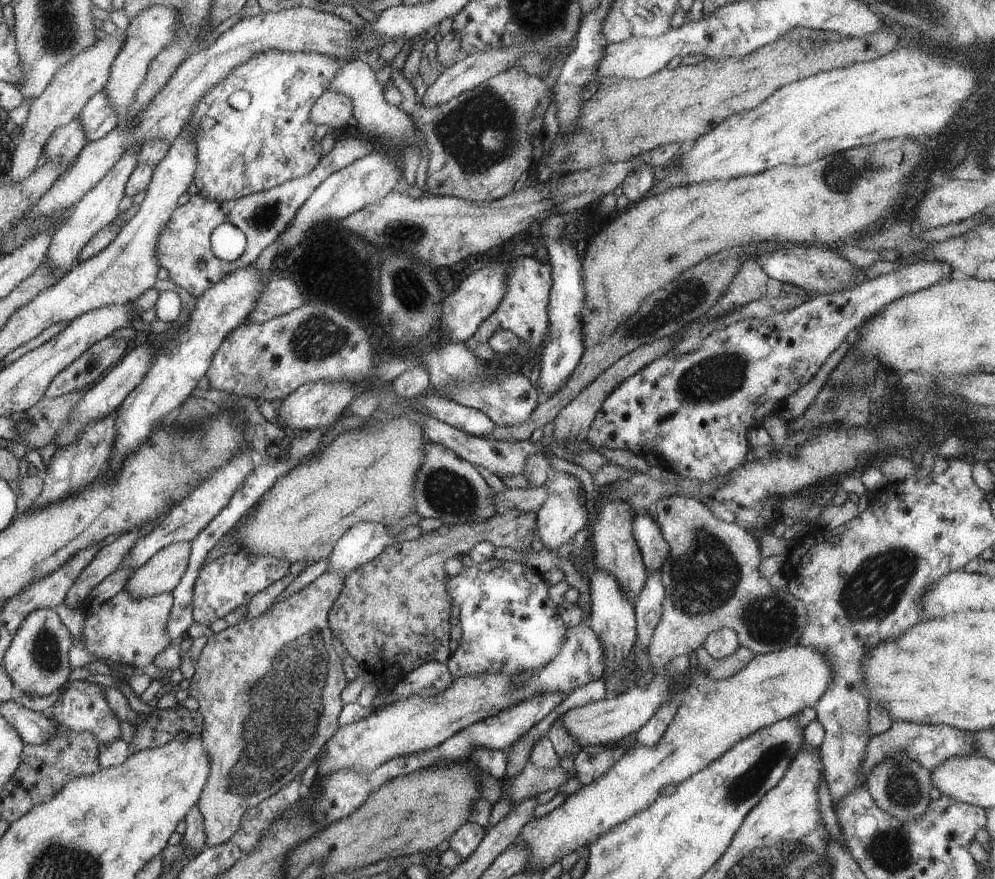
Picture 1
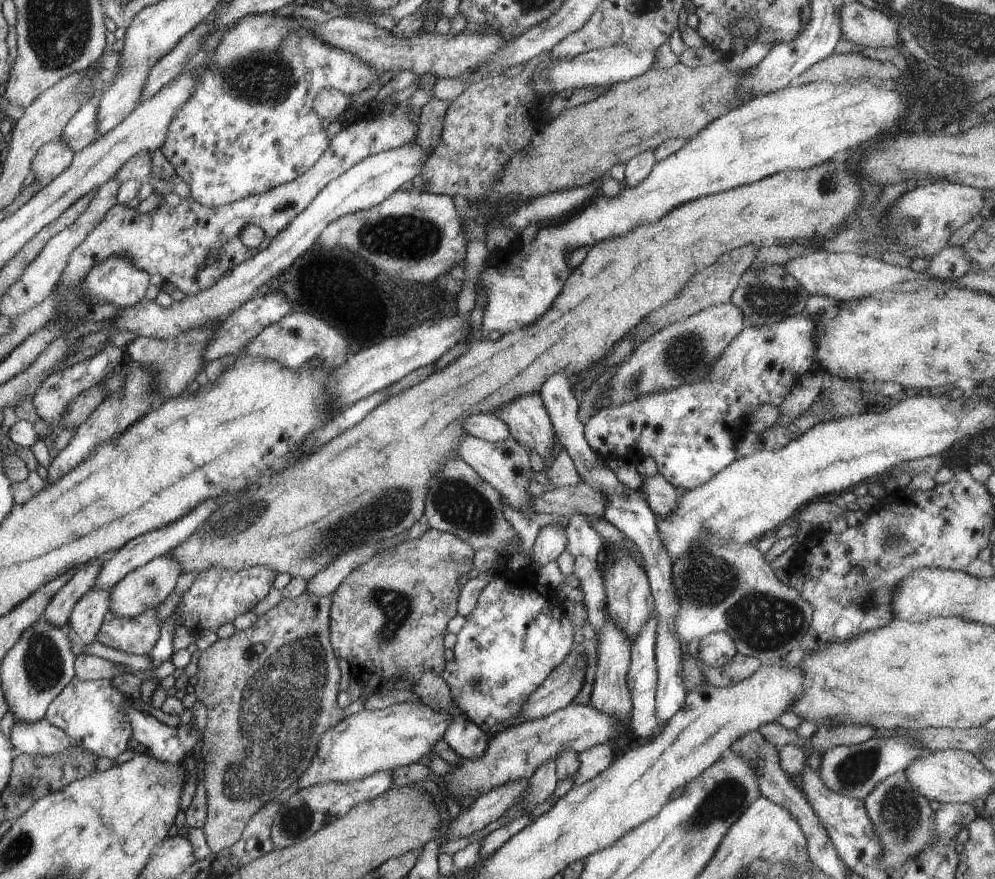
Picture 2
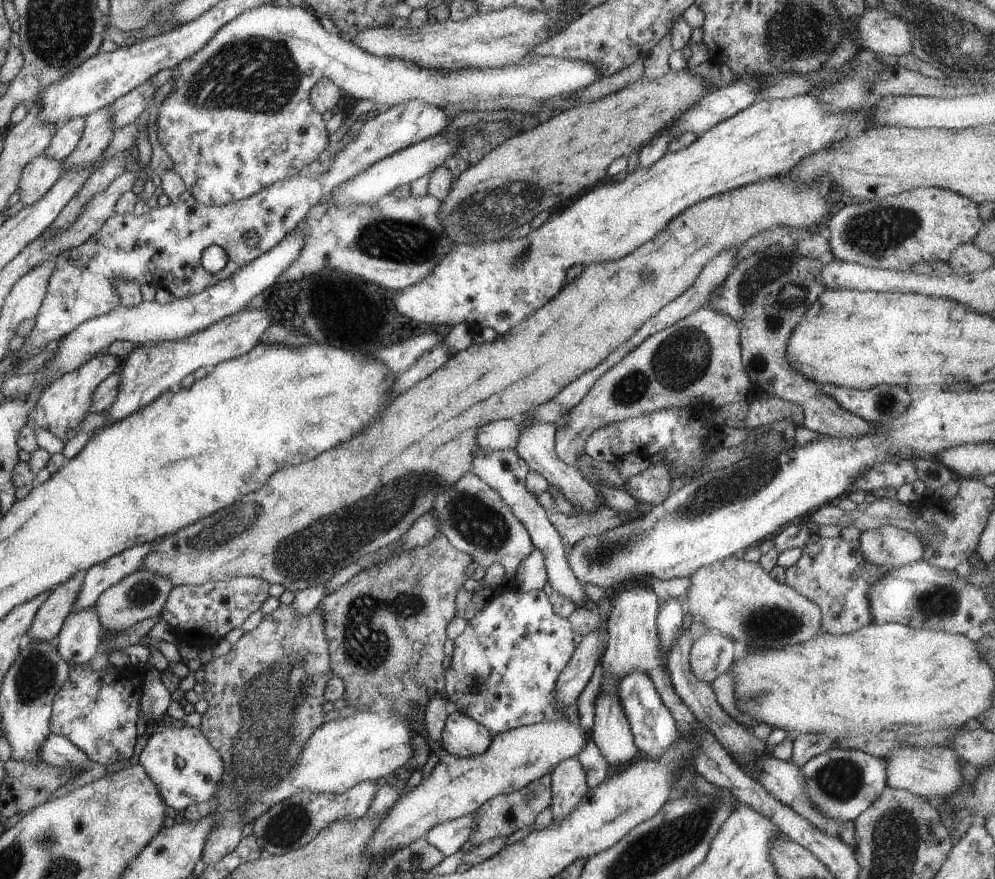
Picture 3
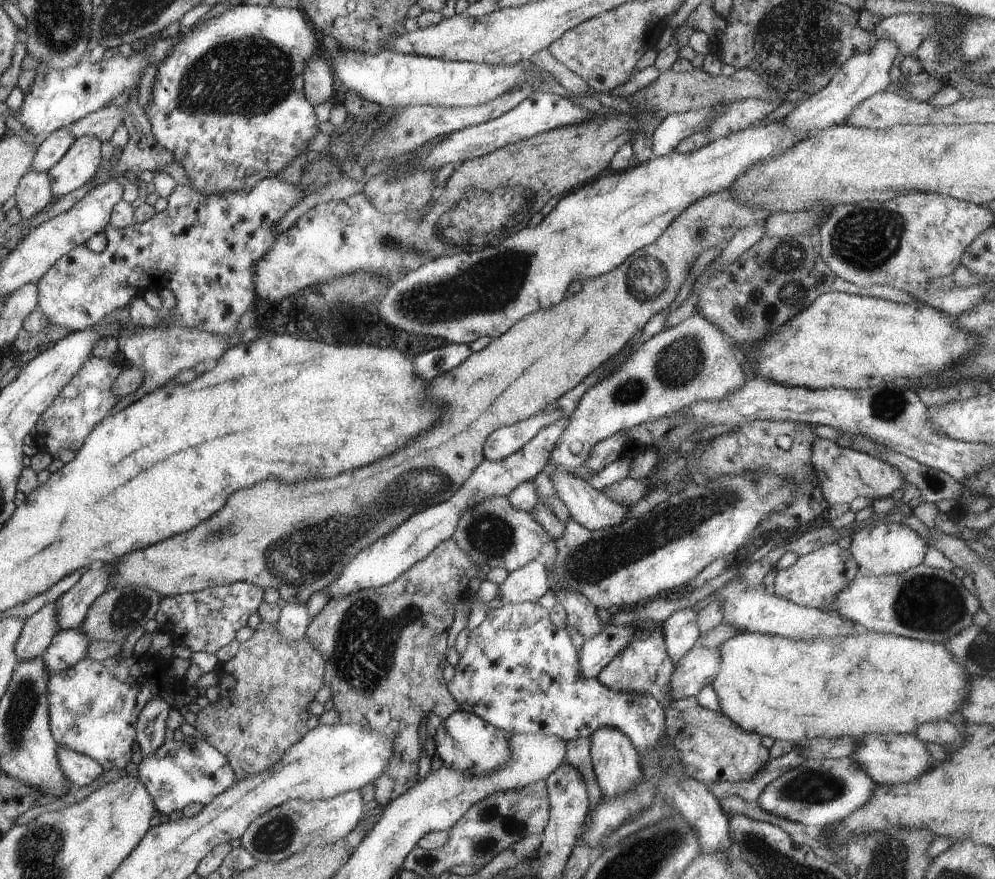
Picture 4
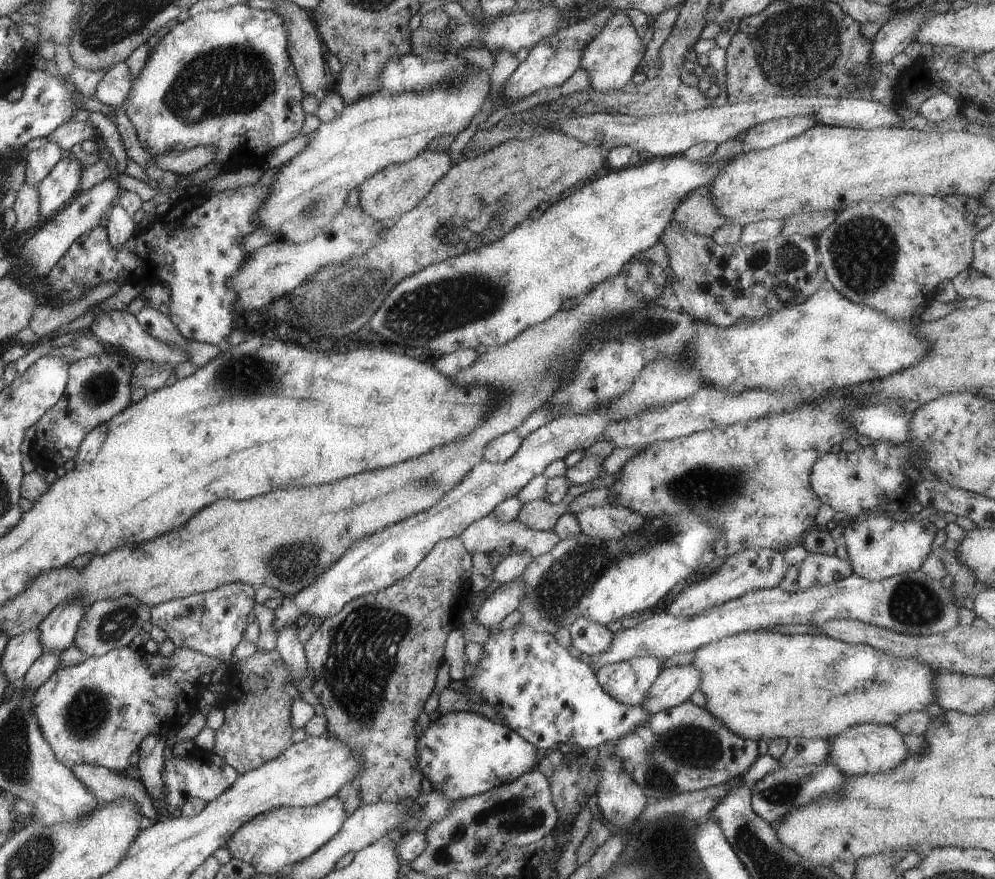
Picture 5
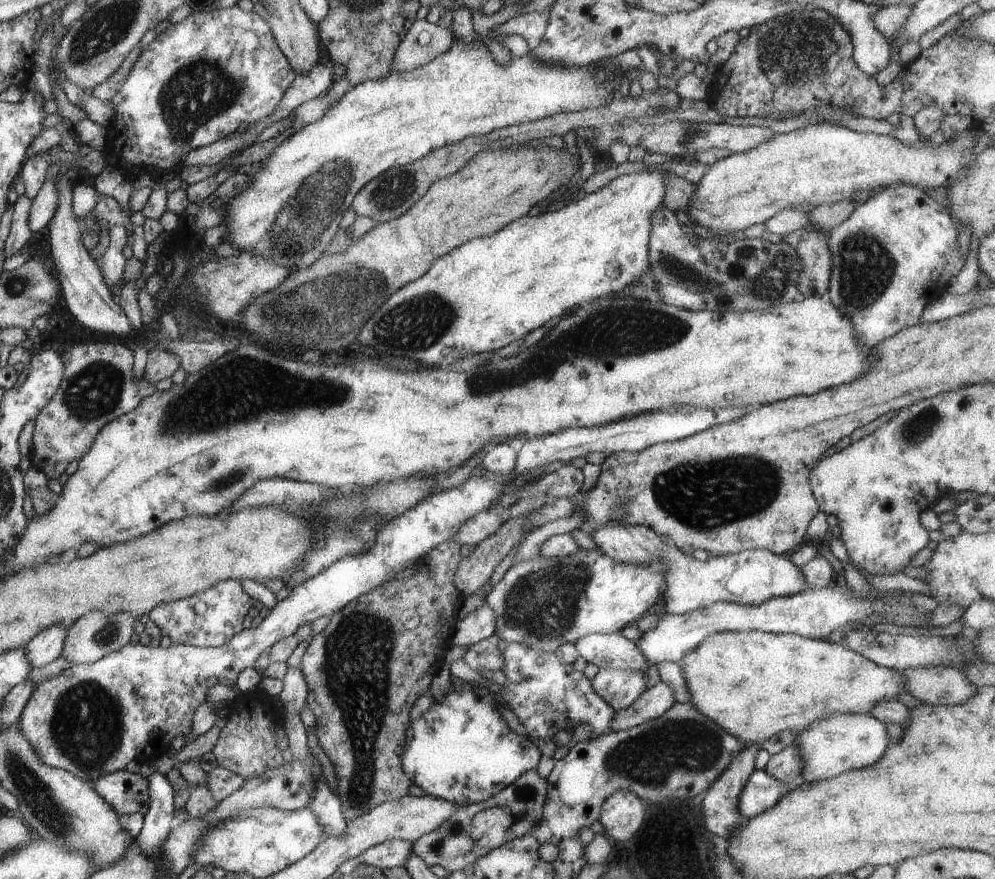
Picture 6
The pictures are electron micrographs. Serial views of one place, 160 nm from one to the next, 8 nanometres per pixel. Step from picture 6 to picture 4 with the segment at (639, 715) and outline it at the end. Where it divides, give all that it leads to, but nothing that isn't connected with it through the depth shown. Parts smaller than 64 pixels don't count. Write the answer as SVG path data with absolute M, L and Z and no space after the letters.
M696 644L678 664L670 678L670 698L678 701L687 697L696 698L704 686L711 686L720 670L718 648Z

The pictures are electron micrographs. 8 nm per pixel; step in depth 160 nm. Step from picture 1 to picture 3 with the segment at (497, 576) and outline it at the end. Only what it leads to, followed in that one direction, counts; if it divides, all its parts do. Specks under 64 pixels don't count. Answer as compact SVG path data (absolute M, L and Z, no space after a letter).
M512 584L502 590L495 592L487 606L468 621L466 630L454 640L452 664L445 670L444 676L445 695L454 709L470 716L493 735L538 722L556 722L564 717L563 708L554 708L552 696L558 676L576 649L570 622L553 611L549 597L543 590L522 592Z

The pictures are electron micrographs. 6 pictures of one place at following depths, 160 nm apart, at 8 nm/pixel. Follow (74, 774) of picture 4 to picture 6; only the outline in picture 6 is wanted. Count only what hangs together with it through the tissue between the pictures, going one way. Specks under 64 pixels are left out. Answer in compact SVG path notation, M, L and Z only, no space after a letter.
M116 771L100 775L95 781L97 793L119 815L149 812L149 779L140 773Z

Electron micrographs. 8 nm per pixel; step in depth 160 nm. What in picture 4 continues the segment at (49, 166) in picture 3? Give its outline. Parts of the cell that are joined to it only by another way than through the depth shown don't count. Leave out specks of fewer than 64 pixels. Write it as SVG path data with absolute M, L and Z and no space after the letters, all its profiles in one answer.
M30 170L21 179L20 188L14 194L16 207L23 220L29 220L46 209L53 200L52 184L48 172Z

